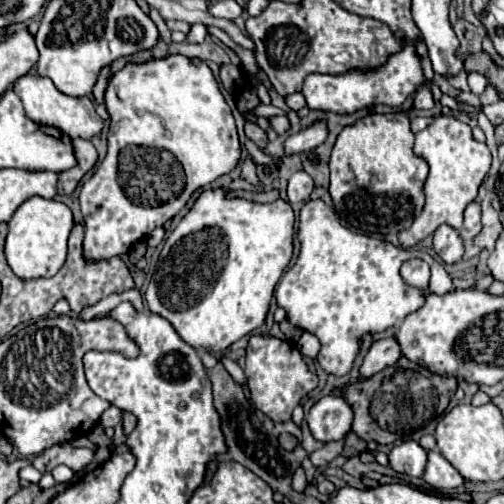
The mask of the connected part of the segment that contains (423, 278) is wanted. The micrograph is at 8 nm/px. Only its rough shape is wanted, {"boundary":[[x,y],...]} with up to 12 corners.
{"boundary":[[410,259],[400,273],[414,287],[426,287],[428,265]]}

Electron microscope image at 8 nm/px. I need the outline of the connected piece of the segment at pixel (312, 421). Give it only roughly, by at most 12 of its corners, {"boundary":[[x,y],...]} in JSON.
{"boundary":[[326,395],[306,421],[314,439],[332,443],[346,437],[352,407]]}

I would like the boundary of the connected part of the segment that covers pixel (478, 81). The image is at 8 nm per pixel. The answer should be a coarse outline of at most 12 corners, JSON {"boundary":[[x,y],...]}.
{"boundary":[[480,73],[468,75],[472,93],[482,95],[488,81]]}

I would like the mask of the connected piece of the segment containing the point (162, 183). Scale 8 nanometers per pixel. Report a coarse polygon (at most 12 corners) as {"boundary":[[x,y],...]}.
{"boundary":[[202,59],[108,81],[78,197],[88,263],[124,255],[240,161]]}

